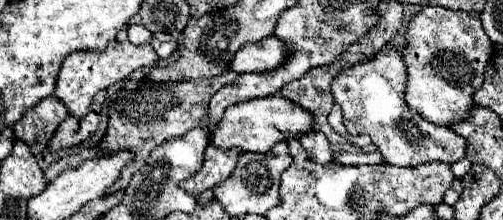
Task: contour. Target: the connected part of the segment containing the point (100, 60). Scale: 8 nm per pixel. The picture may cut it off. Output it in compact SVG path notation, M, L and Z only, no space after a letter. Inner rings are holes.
M111 41L105 51L71 53L61 65L55 95L65 103L65 107L69 109L69 115L85 117L91 111L91 103L93 103L95 93L115 85L117 81L123 81L125 77L129 77L133 71L137 71L141 67L157 65L157 61L159 61L159 55L155 55L155 49L151 47L151 43L133 45L131 41L123 41L123 43Z

